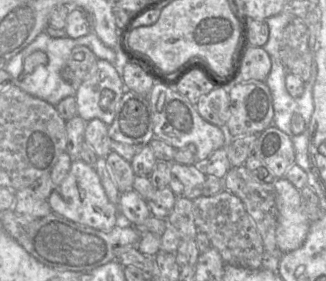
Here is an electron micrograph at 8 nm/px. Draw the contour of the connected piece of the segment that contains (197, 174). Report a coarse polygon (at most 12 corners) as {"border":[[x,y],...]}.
{"border":[[173,163],[168,187],[176,197],[202,196],[206,175],[196,164]]}

